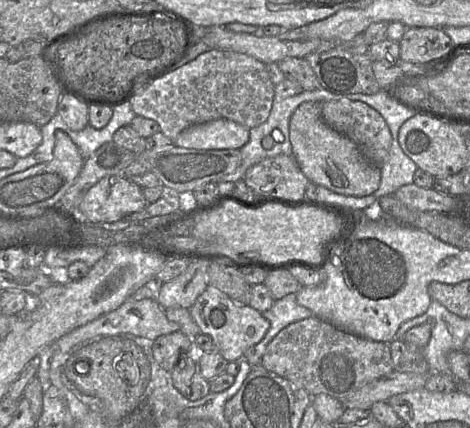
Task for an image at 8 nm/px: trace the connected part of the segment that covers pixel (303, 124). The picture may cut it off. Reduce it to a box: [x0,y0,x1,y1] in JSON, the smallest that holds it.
[289,91,381,196]

